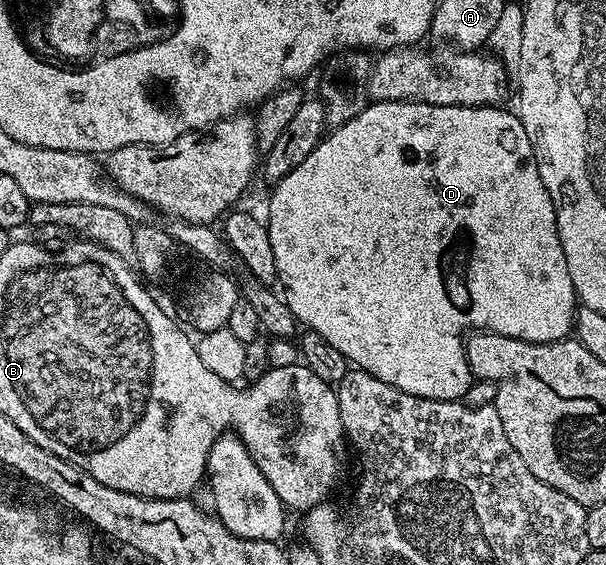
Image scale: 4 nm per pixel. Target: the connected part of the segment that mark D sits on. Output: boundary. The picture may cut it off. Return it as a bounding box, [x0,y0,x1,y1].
[267,102,579,402]

